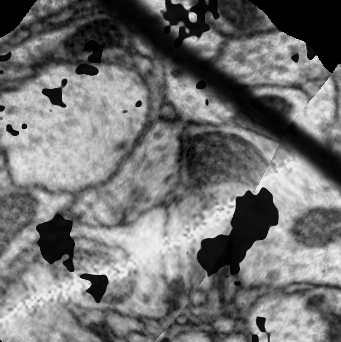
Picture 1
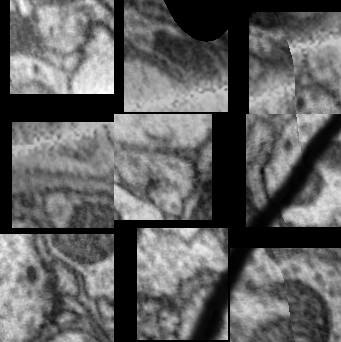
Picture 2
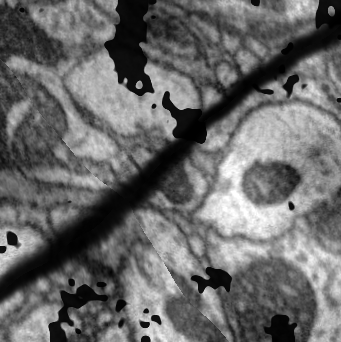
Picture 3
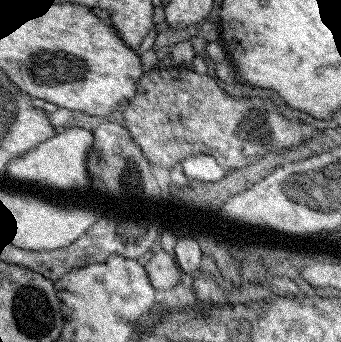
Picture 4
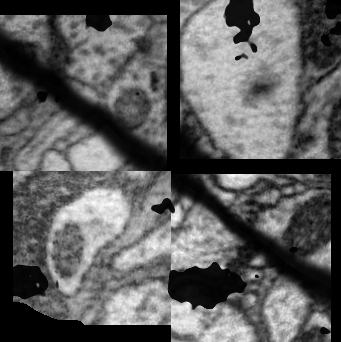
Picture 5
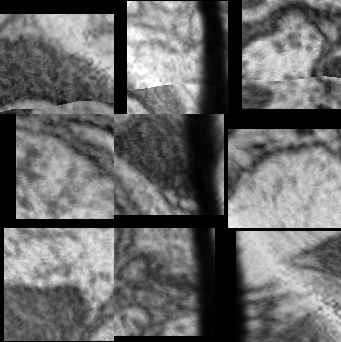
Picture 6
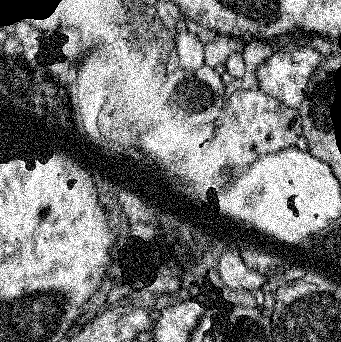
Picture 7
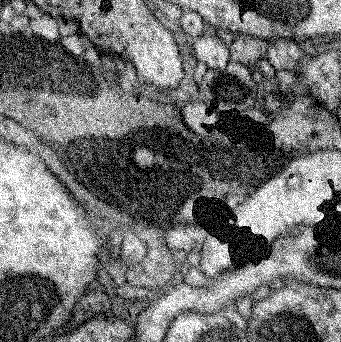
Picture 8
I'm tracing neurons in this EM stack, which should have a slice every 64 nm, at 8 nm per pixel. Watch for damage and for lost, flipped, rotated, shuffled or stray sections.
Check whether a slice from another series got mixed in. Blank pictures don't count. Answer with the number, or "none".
none

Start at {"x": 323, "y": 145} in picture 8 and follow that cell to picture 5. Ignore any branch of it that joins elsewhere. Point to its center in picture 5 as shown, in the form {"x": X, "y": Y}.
{"x": 138, "y": 103}

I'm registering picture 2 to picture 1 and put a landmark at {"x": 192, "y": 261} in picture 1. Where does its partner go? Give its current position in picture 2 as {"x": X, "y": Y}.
{"x": 178, "y": 288}

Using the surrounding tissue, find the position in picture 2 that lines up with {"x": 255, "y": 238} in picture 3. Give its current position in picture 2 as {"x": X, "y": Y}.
{"x": 280, "y": 301}

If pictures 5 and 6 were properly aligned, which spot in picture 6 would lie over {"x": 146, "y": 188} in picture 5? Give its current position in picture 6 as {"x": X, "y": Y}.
{"x": 159, "y": 133}

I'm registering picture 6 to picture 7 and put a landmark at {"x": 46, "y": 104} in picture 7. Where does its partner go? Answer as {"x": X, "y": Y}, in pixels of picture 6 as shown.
{"x": 81, "y": 86}

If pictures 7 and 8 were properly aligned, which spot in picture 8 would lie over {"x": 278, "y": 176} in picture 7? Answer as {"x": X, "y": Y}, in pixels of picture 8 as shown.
{"x": 316, "y": 169}

